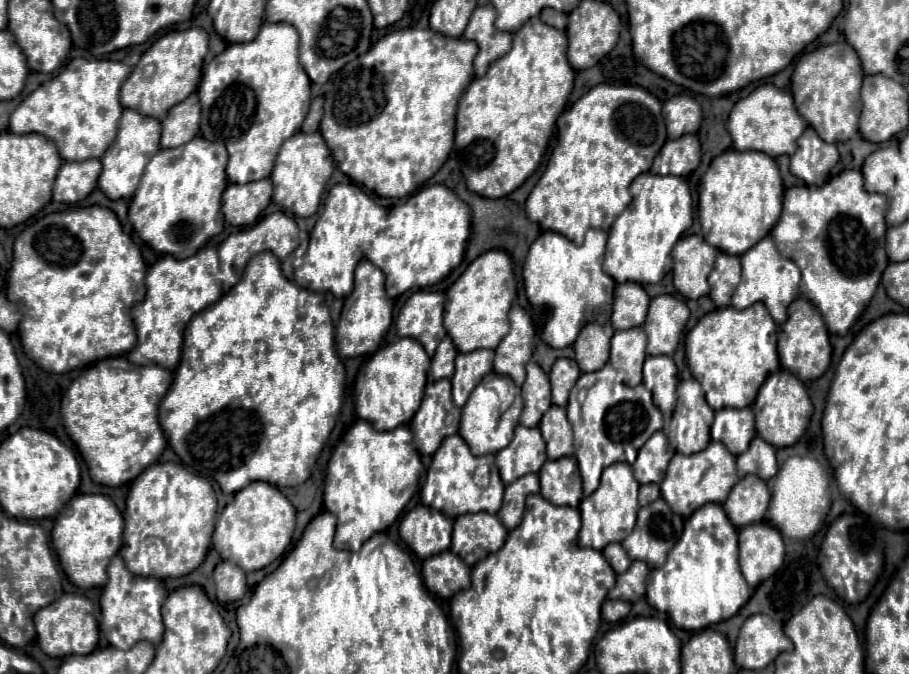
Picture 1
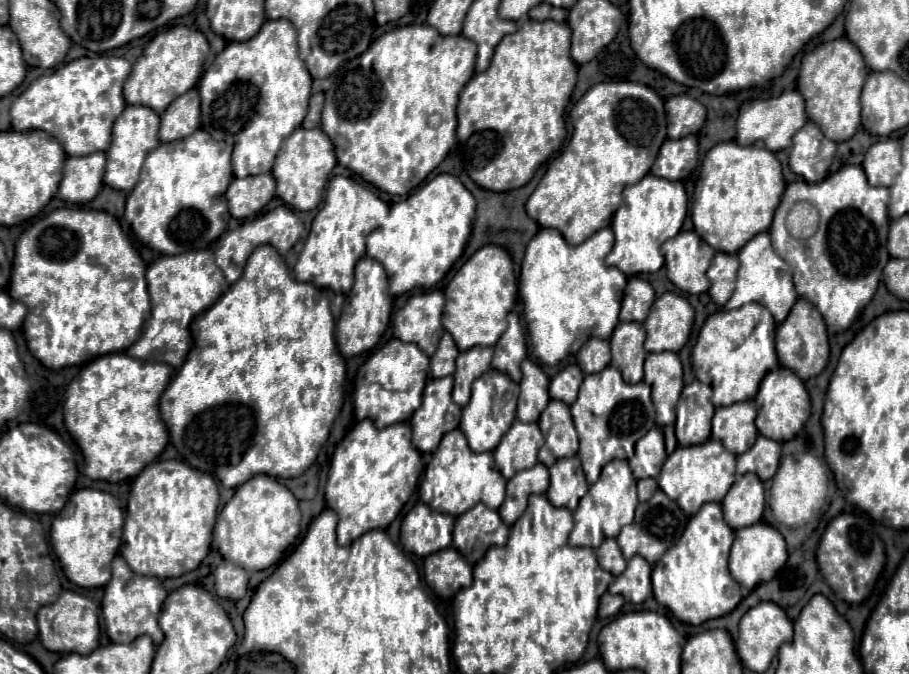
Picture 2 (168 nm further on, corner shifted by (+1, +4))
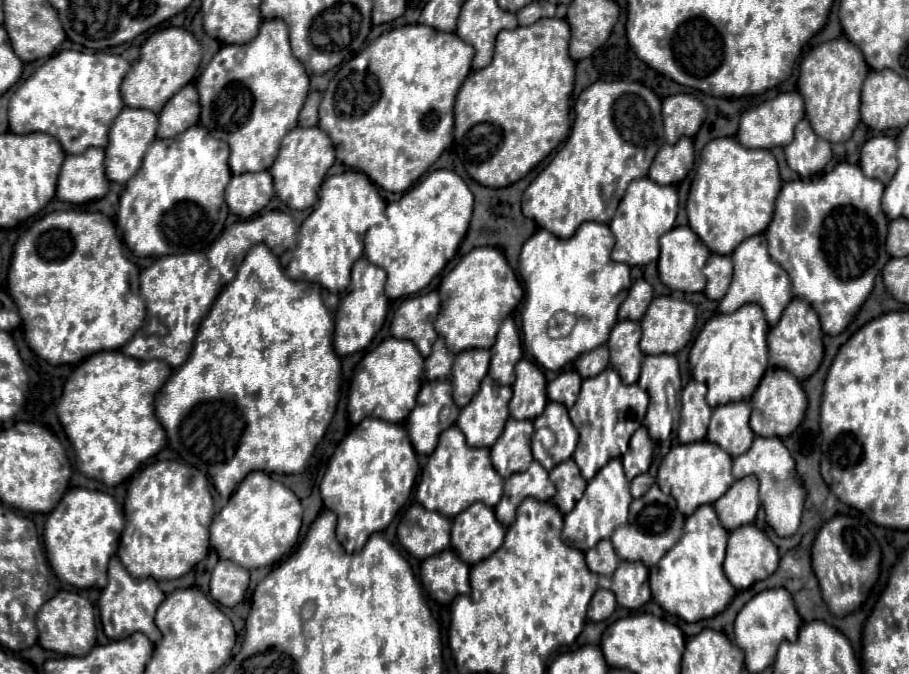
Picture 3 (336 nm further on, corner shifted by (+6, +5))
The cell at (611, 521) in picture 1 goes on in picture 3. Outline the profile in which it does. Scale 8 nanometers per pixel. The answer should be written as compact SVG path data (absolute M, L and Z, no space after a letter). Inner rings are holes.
M613 458L611 462L607 462L607 466L603 466L603 470L599 470L599 474L595 474L595 478L587 484L583 498L565 516L565 526L561 534L563 542L581 552L591 550L591 546L595 546L603 538L609 538L617 526L627 522L631 502L633 496L629 492L629 480L625 478L623 464L619 458Z

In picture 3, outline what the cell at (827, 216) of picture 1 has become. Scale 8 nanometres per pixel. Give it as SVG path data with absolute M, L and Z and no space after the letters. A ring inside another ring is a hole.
M841 162L829 174L825 174L815 182L803 182L803 180L785 182L777 196L775 216L765 230L765 238L769 242L769 254L777 264L781 264L787 270L793 284L793 296L807 300L815 308L825 334L837 336L847 328L847 324L859 312L861 304L871 294L875 276L889 260L889 254L885 250L889 220L881 210L883 188L885 186L879 180L867 178L857 164ZM799 208L805 210L807 214L805 224L793 226L795 210Z

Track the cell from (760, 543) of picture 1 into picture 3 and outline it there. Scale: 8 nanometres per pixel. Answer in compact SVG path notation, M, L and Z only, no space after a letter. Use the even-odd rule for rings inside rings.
M755 524L741 526L729 534L723 570L737 590L765 580L779 566L779 550Z

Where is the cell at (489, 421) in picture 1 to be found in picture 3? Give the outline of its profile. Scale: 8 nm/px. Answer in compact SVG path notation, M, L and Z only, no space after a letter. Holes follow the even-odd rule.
M485 376L473 400L461 408L457 426L467 438L469 446L491 448L509 418L507 404L511 400L511 386L499 386L491 376Z

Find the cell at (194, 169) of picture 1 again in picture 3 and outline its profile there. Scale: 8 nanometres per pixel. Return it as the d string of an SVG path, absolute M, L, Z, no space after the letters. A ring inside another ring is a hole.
M191 126L183 134L169 140L155 140L145 154L139 172L127 182L119 199L116 222L123 230L129 250L133 250L137 256L165 256L207 250L221 234L229 212L223 198L225 186L231 178L227 160L229 146L223 140L213 138L203 126Z

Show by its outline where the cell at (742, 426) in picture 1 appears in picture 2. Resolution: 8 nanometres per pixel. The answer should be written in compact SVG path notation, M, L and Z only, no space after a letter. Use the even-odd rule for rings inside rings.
M752 401L718 407L712 421L712 439L720 439L720 443L724 443L728 451L740 455L748 451L758 437L754 419L756 407Z

